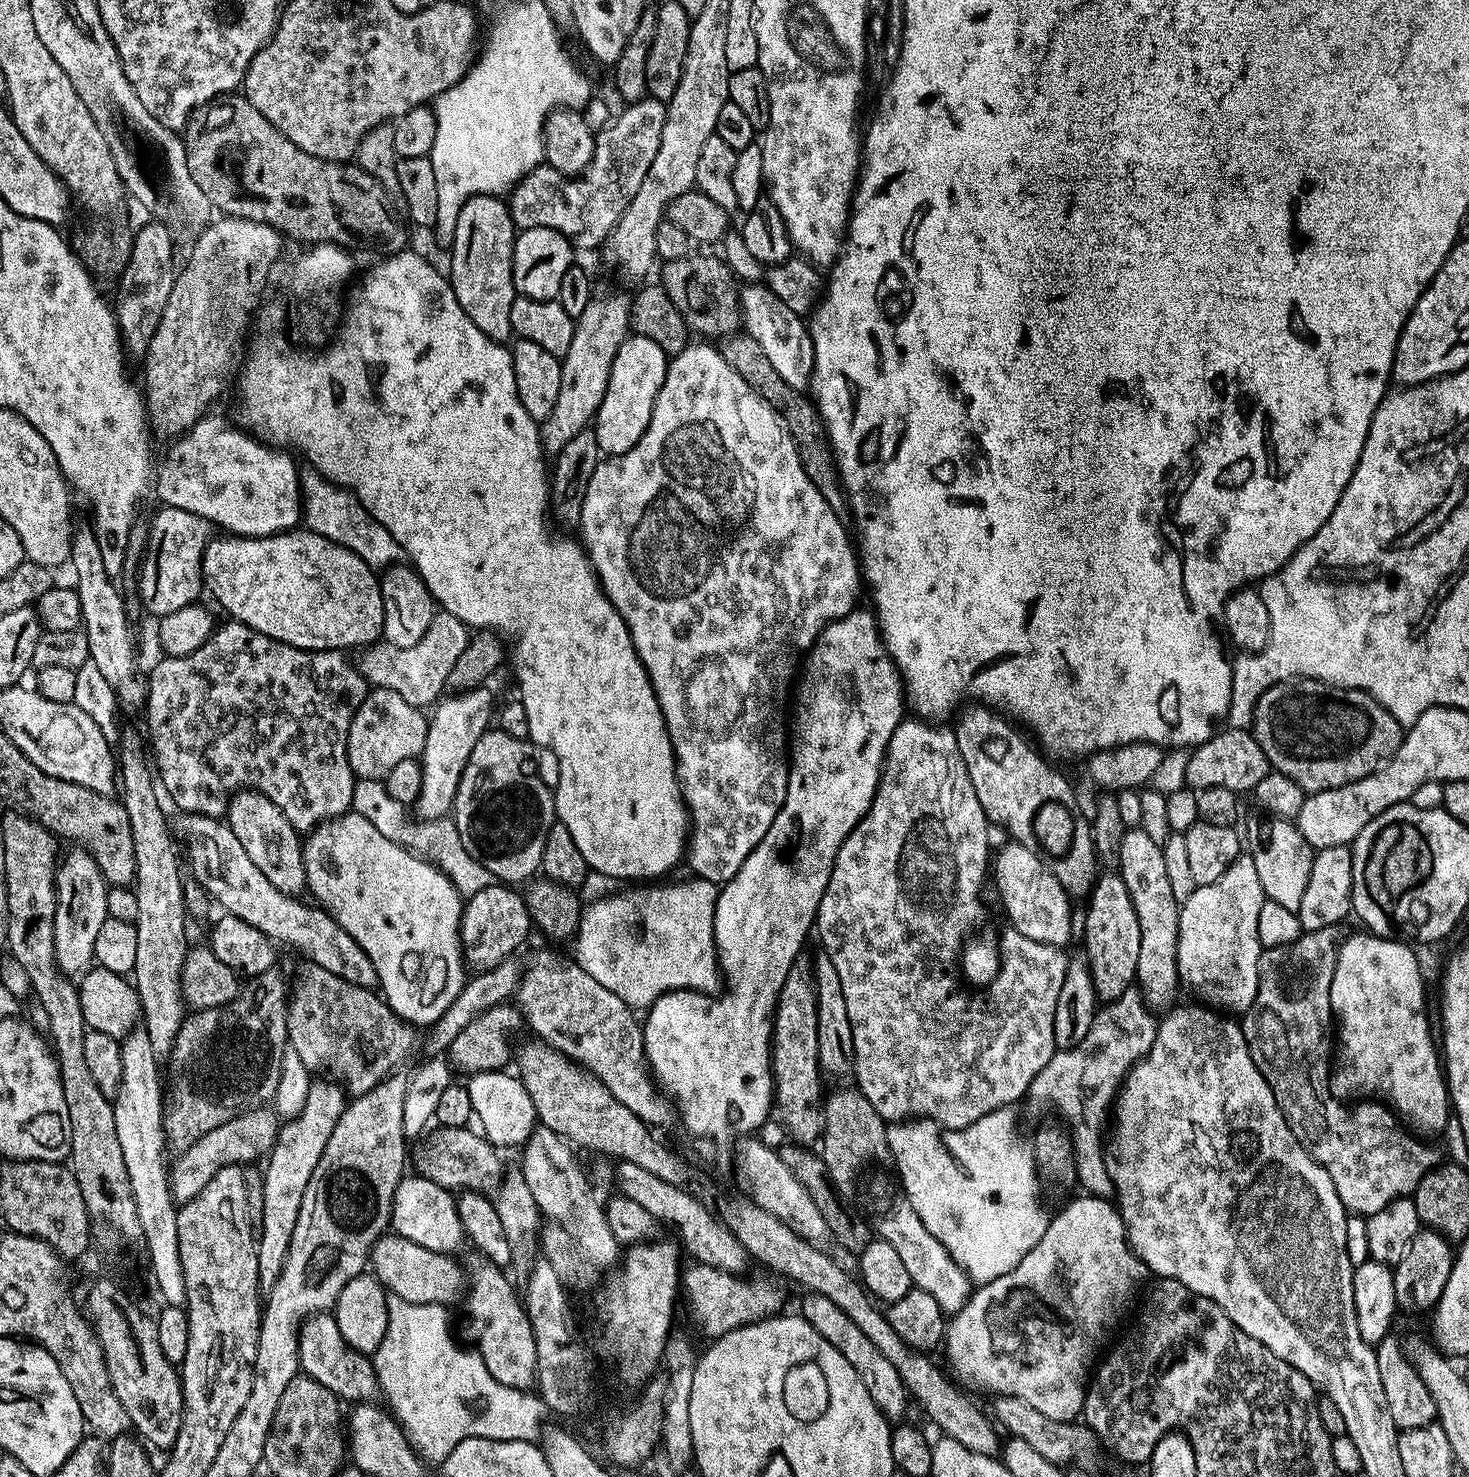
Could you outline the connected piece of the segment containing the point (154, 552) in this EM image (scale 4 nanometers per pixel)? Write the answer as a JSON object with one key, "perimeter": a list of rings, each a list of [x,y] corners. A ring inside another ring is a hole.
{"perimeter":[[[167,506],[159,510],[161,512],[148,524],[148,546],[138,569],[140,600],[145,610],[153,612],[156,618],[174,614],[174,610],[182,610],[182,606],[190,606],[201,599],[204,548],[214,536],[214,525],[198,514],[190,514],[190,510]]]}

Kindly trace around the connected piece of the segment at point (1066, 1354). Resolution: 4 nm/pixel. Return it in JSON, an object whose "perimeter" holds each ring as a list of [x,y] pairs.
{"perimeter":[[[1080,1194],[1077,1200],[1070,1201],[1057,1216],[1053,1215],[1049,1219],[1046,1234],[1042,1234],[1038,1246],[1034,1246],[1034,1250],[1030,1250],[1030,1254],[1026,1254],[1026,1258],[1022,1258],[1022,1262],[1018,1262],[1018,1266],[1014,1266],[1014,1270],[1010,1270],[1010,1274],[1002,1274],[1002,1278],[994,1278],[994,1282],[979,1285],[968,1297],[962,1310],[947,1321],[946,1339],[942,1344],[943,1350],[948,1351],[949,1365],[947,1364],[947,1367],[957,1381],[965,1380],[966,1383],[973,1384],[974,1387],[981,1388],[984,1392],[992,1392],[993,1397],[1022,1398],[1022,1402],[1034,1406],[1034,1410],[1046,1414],[1046,1418],[1075,1421],[1084,1410],[1084,1393],[1090,1383],[1090,1373],[1098,1360],[1096,1351],[1099,1350],[1100,1343],[1104,1340],[1104,1332],[1112,1332],[1119,1326],[1120,1319],[1123,1318],[1124,1311],[1128,1308],[1128,1299],[1131,1298],[1136,1283],[1143,1276],[1146,1276],[1145,1266],[1128,1244],[1128,1235],[1120,1217],[1119,1207],[1114,1206],[1111,1199],[1103,1196]]]}

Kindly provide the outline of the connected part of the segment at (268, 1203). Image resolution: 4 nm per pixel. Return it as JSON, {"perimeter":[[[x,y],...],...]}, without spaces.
{"perimeter":[[[316,1078],[311,1081],[301,1112],[279,1125],[272,1151],[266,1156],[268,1165],[262,1173],[262,1230],[256,1241],[261,1293],[268,1293],[274,1282],[278,1282],[278,1274],[282,1274],[290,1238],[298,1222],[298,1210],[302,1210],[302,1194],[306,1194],[310,1174],[314,1174],[314,1166],[318,1166],[318,1158],[322,1158],[322,1150],[326,1150],[326,1142],[330,1142],[330,1134],[334,1134],[334,1126],[338,1126],[338,1118],[344,1113],[345,1107],[346,1093],[343,1087],[331,1079]]]}

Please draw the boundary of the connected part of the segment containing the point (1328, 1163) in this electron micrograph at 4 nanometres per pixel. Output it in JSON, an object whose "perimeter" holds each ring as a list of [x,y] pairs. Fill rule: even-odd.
{"perimeter":[[[1335,927],[1331,928],[1323,928],[1322,930],[1314,930],[1313,932],[1305,932],[1304,935],[1299,936],[1294,942],[1290,942],[1286,946],[1274,946],[1273,948],[1265,948],[1261,951],[1260,954],[1260,973],[1258,974],[1258,994],[1254,998],[1254,1002],[1250,1005],[1247,1012],[1243,1013],[1242,1016],[1242,1027],[1244,1029],[1244,1037],[1246,1038],[1246,1042],[1248,1043],[1248,1049],[1250,1050],[1250,1054],[1254,1058],[1254,1062],[1258,1066],[1258,1070],[1262,1074],[1262,1078],[1266,1078],[1266,1082],[1270,1086],[1270,1090],[1274,1094],[1274,1098],[1278,1102],[1278,1106],[1282,1110],[1282,1114],[1286,1118],[1286,1122],[1290,1126],[1290,1130],[1294,1134],[1294,1138],[1298,1138],[1298,1142],[1301,1144],[1302,1147],[1305,1148],[1309,1152],[1311,1156],[1315,1158],[1320,1165],[1326,1170],[1326,1174],[1330,1174],[1330,1178],[1334,1182],[1334,1190],[1338,1190],[1338,1198],[1342,1198],[1342,1202],[1344,1203],[1345,1209],[1349,1213],[1363,1216],[1365,1218],[1373,1216],[1375,1212],[1378,1210],[1382,1210],[1389,1204],[1390,1202],[1394,1202],[1395,1200],[1399,1200],[1401,1198],[1408,1198],[1415,1193],[1416,1187],[1418,1186],[1418,1182],[1422,1182],[1422,1178],[1429,1172],[1430,1169],[1436,1167],[1437,1164],[1441,1163],[1442,1156],[1439,1156],[1438,1153],[1435,1152],[1434,1149],[1431,1148],[1431,1143],[1425,1142],[1423,1139],[1417,1138],[1401,1121],[1398,1119],[1395,1112],[1392,1111],[1391,1108],[1385,1106],[1383,1103],[1380,1102],[1356,1102],[1349,1106],[1343,1100],[1337,1100],[1335,1096],[1333,1096],[1332,1091],[1328,1089],[1328,1078],[1330,1075],[1330,1061],[1333,1059],[1334,1056],[1334,1017],[1332,1014],[1332,1007],[1330,1006],[1330,982],[1334,978],[1334,966],[1336,965],[1336,953],[1342,943],[1342,936],[1341,933],[1336,933],[1337,929]]]}

